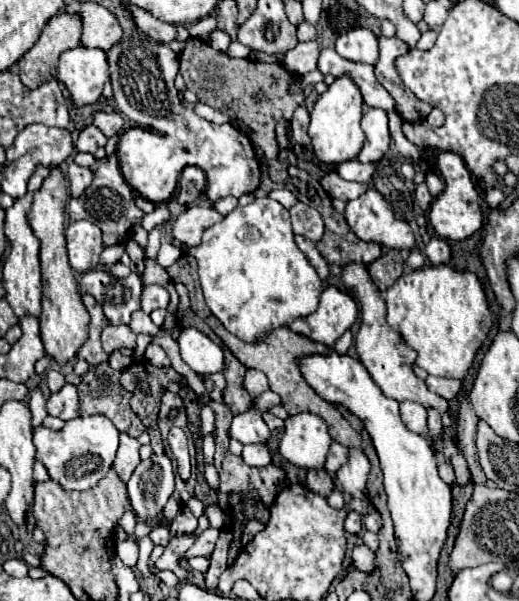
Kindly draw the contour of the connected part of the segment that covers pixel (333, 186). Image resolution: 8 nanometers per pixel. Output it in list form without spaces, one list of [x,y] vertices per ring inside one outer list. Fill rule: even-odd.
[[[337,173],[325,175],[325,177],[321,179],[321,185],[323,185],[323,189],[325,189],[331,197],[341,199],[341,201],[351,201],[351,199],[363,195],[363,193],[369,189],[369,185],[345,181],[345,179],[341,179]]]

